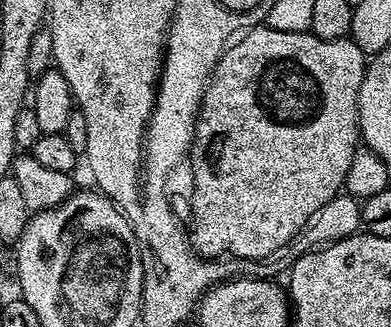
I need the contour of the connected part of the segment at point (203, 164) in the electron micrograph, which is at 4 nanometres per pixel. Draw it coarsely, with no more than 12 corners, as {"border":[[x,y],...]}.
{"border":[[266,26],[191,139],[191,247],[263,260],[344,191],[368,57]]}

